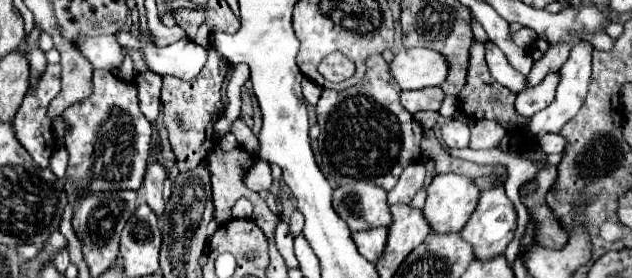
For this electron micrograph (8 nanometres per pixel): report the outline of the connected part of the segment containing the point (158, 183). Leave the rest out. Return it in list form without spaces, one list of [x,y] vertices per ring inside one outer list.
[[[153,161],[153,163],[147,165],[147,173],[145,173],[145,179],[143,179],[145,201],[157,213],[157,217],[161,217],[161,213],[163,213],[161,189],[163,189],[163,181],[165,179],[167,179],[167,173],[165,173],[165,169],[163,169],[161,163]]]

